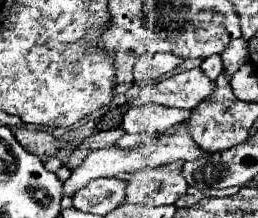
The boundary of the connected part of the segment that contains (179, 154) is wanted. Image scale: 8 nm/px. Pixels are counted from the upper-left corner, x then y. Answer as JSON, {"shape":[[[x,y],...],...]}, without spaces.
{"shape":[[[181,128],[173,136],[159,138],[155,144],[141,144],[139,148],[133,148],[133,150],[123,150],[123,148],[115,148],[115,146],[93,150],[85,158],[85,162],[71,172],[71,178],[67,182],[63,182],[63,194],[65,196],[73,196],[79,188],[83,188],[83,184],[87,184],[89,180],[101,178],[101,176],[115,176],[115,174],[121,174],[121,172],[143,170],[147,166],[149,168],[157,168],[161,164],[169,164],[169,162],[175,162],[175,160],[199,160],[199,158],[205,158],[205,156],[207,156],[207,152],[203,152],[201,148],[195,146],[195,142],[191,140],[191,136],[187,134],[185,128]]]}

